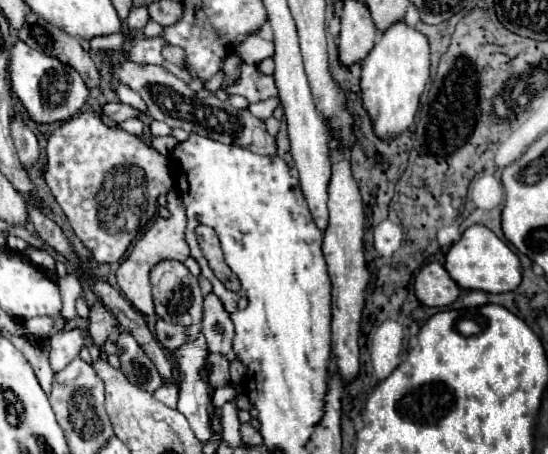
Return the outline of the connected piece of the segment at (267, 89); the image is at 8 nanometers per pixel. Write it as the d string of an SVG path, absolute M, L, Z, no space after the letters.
M248 65L242 71L238 83L230 85L230 91L228 93L242 95L250 103L262 101L262 99L270 99L270 97L278 97L278 89L274 85L274 79L268 77L268 75L258 73L256 67L248 67Z

